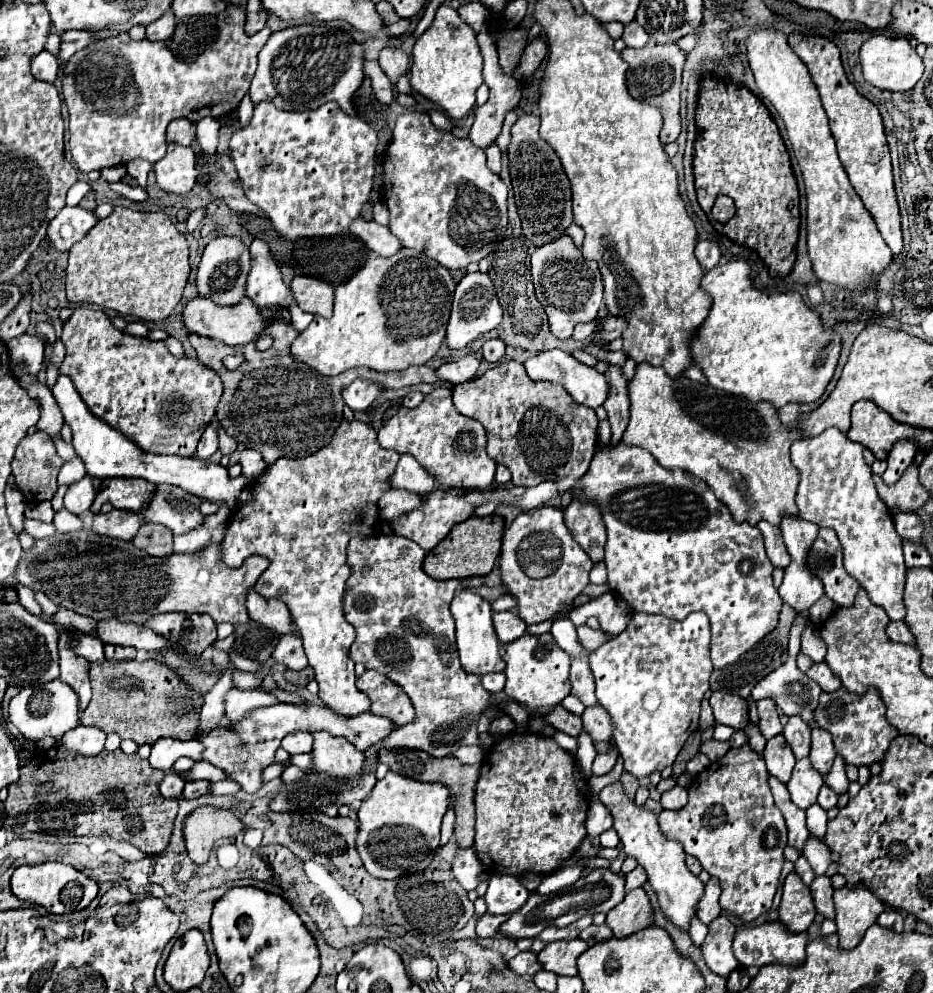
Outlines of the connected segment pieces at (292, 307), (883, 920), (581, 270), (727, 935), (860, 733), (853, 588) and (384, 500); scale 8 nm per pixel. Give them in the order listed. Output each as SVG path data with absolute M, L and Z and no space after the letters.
M255 239L249 247L249 253L251 273L247 281L247 297L251 297L259 307L287 309L291 313L291 325L301 333L313 321L313 313L305 313L299 309L291 289L283 283L279 265L273 261L265 241Z
M885 909L879 915L877 923L883 925L883 927L889 927L893 931L903 931L903 913L899 913L897 909Z
M563 235L557 241L539 247L531 255L531 275L535 295L543 305L551 333L559 339L569 339L575 323L589 323L597 319L599 307L603 305L603 283L595 261L587 261L583 253L573 245L571 237Z
M719 915L709 925L709 935L701 945L707 967L721 977L727 977L727 973L731 973L733 967L739 967L739 961L735 959L731 949L733 935L735 935L735 925Z
M837 689L833 693L821 693L819 705L813 713L815 725L829 731L833 735L835 749L839 755L853 765L871 765L875 761L881 761L885 749L889 747L891 739L895 739L899 733L893 729L893 725L885 719L885 705L877 697L875 689L869 689L865 697L857 697L855 693L845 693L845 689Z
M819 529L815 543L807 553L807 569L823 581L825 595L833 603L839 607L853 605L859 585L849 573L845 573L841 543L831 529Z
M391 489L387 491L381 499L379 499L379 515L385 519L385 521L393 521L401 515L407 515L411 513L413 509L419 509L423 503L421 503L421 497L409 493L409 491L399 491L399 489Z

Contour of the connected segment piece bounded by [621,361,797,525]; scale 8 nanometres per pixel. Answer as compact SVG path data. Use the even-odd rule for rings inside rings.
M639 363L635 375L627 383L629 401L631 401L631 417L627 429L621 437L621 443L635 445L649 451L661 467L665 469L683 469L693 473L701 481L705 481L719 501L727 503L737 521L749 521L757 525L757 521L769 521L779 525L781 515L797 515L795 493L797 493L797 469L793 469L789 459L789 429L781 425L777 411L773 405L765 401L749 401L739 395L731 395L725 391L717 391L713 387L705 387L705 383L695 383L687 377L669 377L661 367L653 367L651 363ZM737 469L747 483L747 497L743 497L733 485L729 471Z

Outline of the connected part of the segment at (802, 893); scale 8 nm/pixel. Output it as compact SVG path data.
M791 871L783 881L783 895L779 905L779 919L789 931L801 933L815 919L815 903L811 889L801 881L801 877Z

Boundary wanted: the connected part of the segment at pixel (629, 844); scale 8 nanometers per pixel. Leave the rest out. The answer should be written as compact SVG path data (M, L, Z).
M621 783L607 785L599 793L599 799L613 813L613 821L615 821L613 829L617 831L625 853L635 857L637 863L641 863L641 867L647 871L649 883L651 883L653 891L657 893L661 913L675 927L689 933L689 925L691 925L691 919L697 917L697 903L701 901L701 897L705 893L705 885L699 881L699 877L695 877L687 869L685 851L681 849L681 843L665 841L665 837L661 837L661 831L657 829L657 817L651 811L647 811L645 807L637 807L633 801L629 801L625 797L625 791L623 791Z

